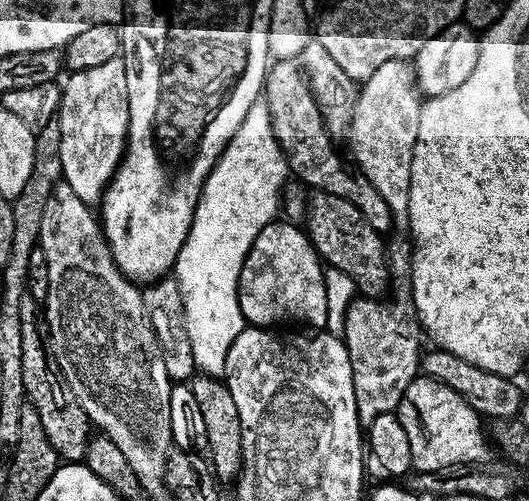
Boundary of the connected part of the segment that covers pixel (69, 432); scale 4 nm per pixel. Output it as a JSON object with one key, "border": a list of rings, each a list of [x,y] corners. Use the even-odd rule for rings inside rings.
{"border":[[[27,293],[22,296],[18,316],[22,320],[22,384],[27,401],[38,412],[38,420],[42,420],[42,428],[46,428],[46,440],[50,440],[57,455],[68,464],[83,463],[90,437],[90,423],[62,368],[58,368],[58,356],[54,356],[54,344],[50,344],[48,315],[41,303],[35,302]]]}

